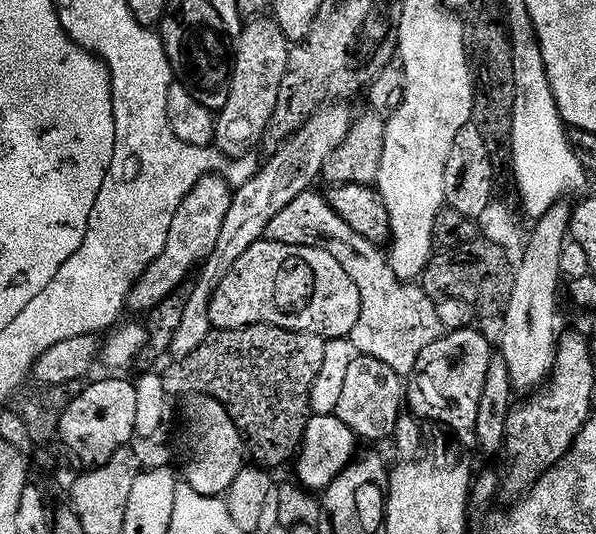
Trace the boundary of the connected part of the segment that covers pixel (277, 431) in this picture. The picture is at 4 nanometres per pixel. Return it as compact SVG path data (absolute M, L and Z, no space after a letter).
M275 325L220 329L211 332L210 337L204 339L196 351L192 351L192 355L175 360L174 366L162 373L164 391L168 391L172 399L189 398L191 395L215 397L230 413L234 426L241 431L249 456L251 453L259 466L275 471L289 457L291 460L302 446L304 431L312 416L312 383L316 383L316 375L320 375L320 367L324 364L326 343L327 338L311 333L293 333L290 329L281 329Z

